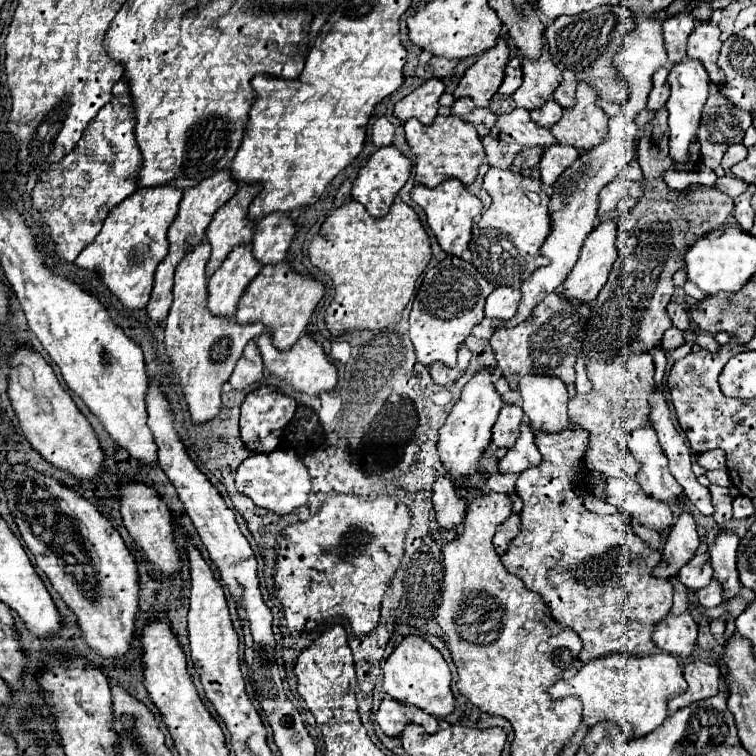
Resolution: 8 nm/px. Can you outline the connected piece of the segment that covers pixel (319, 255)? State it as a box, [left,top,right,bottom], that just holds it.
[308,200,432,336]

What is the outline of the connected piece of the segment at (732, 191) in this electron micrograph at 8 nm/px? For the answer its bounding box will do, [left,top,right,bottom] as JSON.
[714,176,748,198]

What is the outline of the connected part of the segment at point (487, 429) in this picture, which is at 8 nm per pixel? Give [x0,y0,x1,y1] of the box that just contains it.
[438,370,502,492]

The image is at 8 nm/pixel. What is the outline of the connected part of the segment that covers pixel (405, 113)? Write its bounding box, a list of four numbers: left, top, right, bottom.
[394,78,444,124]

